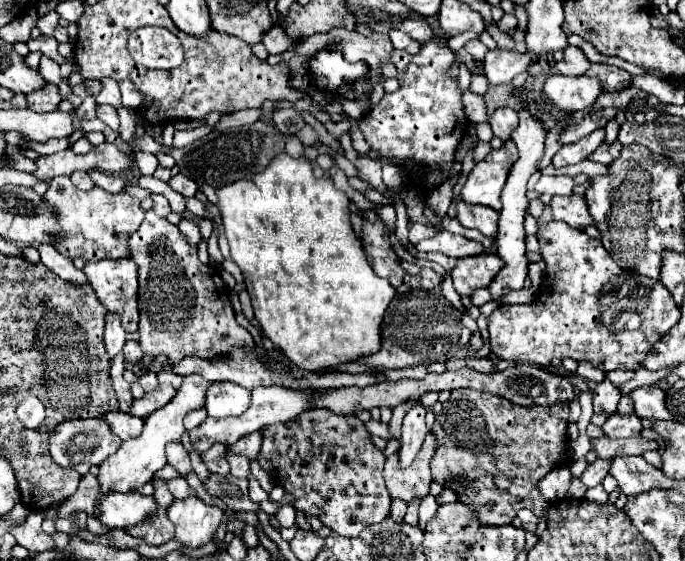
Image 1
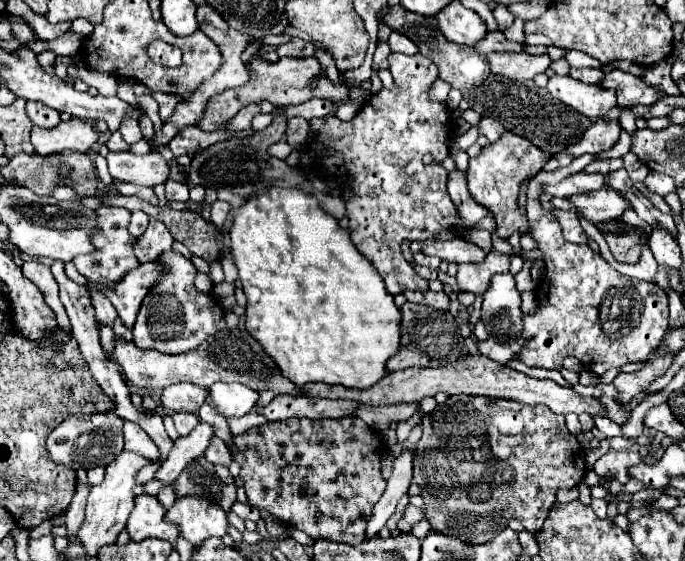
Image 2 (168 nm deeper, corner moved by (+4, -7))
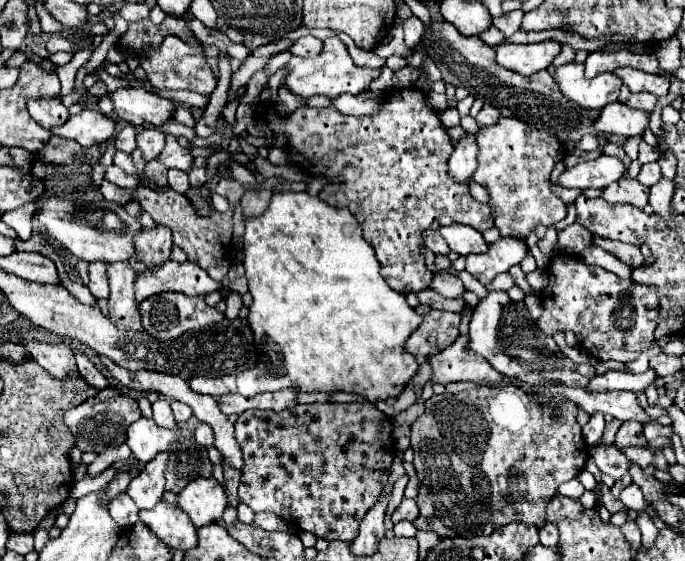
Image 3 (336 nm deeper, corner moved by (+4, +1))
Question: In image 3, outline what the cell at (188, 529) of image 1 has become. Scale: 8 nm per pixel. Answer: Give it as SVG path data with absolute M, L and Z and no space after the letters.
M215 478L193 480L177 494L177 504L185 510L195 528L221 522L227 508L227 496Z

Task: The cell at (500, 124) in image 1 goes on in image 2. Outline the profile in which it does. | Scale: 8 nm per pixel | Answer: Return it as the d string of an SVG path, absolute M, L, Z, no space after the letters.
M481 118L479 122L479 134L487 136L489 142L499 140L499 136L505 132L505 128L495 120L495 118Z

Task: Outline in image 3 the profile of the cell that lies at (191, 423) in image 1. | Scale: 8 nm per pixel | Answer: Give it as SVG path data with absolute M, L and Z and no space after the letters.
M171 402L171 408L173 408L177 424L183 424L183 422L187 422L193 416L191 408L187 404L183 404L183 402Z

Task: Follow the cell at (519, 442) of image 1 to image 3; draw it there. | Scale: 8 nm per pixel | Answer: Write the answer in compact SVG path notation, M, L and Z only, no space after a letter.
M499 386L499 388L473 388L475 392L465 392L463 396L453 396L453 394L441 394L441 396L433 396L429 400L425 400L425 412L411 424L411 448L415 452L415 460L413 466L417 470L417 478L421 482L419 488L419 496L415 498L417 506L419 506L419 516L413 522L415 528L419 530L433 530L439 536L463 536L463 538L473 538L473 536L487 536L493 534L497 528L507 526L511 522L525 522L525 524L533 524L537 528L541 528L545 524L545 508L549 504L549 500L557 494L559 484L575 478L589 454L587 454L587 442L581 434L581 426L577 424L575 416L579 410L575 410L575 404L561 404L559 408L543 408L537 406L533 402L529 402L527 394L521 388L513 388L513 386Z

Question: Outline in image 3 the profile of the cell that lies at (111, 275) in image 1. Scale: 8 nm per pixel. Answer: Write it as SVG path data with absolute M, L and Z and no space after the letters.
M165 260L155 268L147 268L145 272L137 274L137 280L135 280L137 302L143 302L145 298L167 290L185 292L187 296L199 296L199 294L205 296L219 288L221 288L221 282L211 280L211 276L195 262L181 264L175 260Z

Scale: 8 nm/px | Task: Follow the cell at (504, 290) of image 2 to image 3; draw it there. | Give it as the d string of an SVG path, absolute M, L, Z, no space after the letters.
M505 290L489 292L477 304L469 322L469 344L477 354L485 356L497 372L515 376L527 384L545 384L551 380L563 380L563 384L581 384L585 378L573 372L571 362L563 358L555 340L537 330L525 304L513 302Z

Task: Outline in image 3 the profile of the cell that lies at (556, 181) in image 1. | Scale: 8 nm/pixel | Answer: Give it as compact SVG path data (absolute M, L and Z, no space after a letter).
M599 156L589 162L581 162L573 168L565 168L559 176L557 184L563 188L605 188L607 184L615 182L623 174L623 164L619 158L613 156Z

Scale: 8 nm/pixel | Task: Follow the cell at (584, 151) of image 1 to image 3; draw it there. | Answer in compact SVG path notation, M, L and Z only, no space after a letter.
M611 102L605 108L601 108L599 118L593 122L593 128L597 132L607 134L619 134L619 136L637 136L641 134L649 124L649 114L629 108L623 102Z

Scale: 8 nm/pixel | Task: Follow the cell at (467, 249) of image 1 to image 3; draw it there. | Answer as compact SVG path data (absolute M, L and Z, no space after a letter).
M451 224L451 226L443 226L437 230L439 236L445 238L445 242L449 244L449 248L461 256L467 254L483 254L487 252L489 244L483 240L481 232L477 232L471 226L463 226L463 224Z

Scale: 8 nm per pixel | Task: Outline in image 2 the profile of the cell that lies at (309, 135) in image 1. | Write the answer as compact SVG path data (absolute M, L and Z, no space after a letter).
M285 140L279 141L271 145L268 149L268 152L271 156L281 160L285 160L292 151L293 151L293 148L289 146L289 144L285 142Z

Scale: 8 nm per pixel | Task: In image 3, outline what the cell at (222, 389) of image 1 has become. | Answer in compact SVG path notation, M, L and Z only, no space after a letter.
M275 192L271 196L269 208L263 212L263 216L247 218L245 220L245 236L243 236L243 266L245 266L245 278L249 280L249 292L253 296L253 302L249 306L249 326L255 336L255 344L259 348L259 364L255 372L239 372L237 374L237 392L241 396L255 396L261 392L277 392L283 388L295 388L301 392L357 392L365 396L369 402L385 400L387 396L399 396L405 384L417 374L419 364L411 354L403 352L403 344L415 332L415 328L421 324L421 316L407 304L405 296L399 292L393 292L383 276L379 274L379 262L375 258L375 252L371 244L363 238L361 226L355 220L355 216L347 208L333 208L325 204L319 196L311 196L307 192Z

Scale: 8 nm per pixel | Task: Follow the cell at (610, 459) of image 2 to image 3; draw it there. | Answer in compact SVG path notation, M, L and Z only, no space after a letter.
M625 422L619 428L613 446L619 448L619 450L631 448L631 446L639 446L639 448L647 446L647 438L643 436L643 424L639 424L639 422Z

